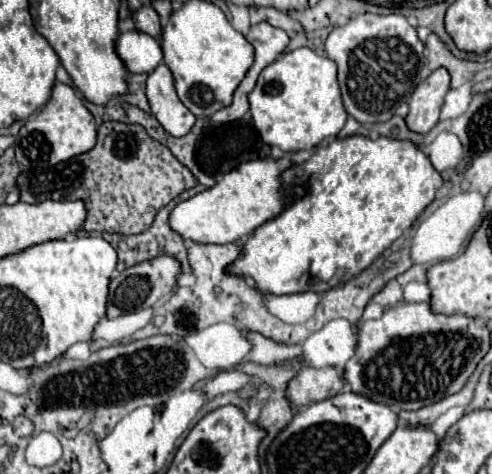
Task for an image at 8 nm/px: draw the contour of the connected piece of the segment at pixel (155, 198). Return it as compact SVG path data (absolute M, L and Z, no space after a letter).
M106 121L98 127L98 141L94 149L72 157L70 161L58 163L52 169L32 173L22 171L16 179L20 201L76 201L82 199L86 205L84 231L108 231L120 235L134 235L146 231L156 213L166 207L182 191L196 187L196 177L182 165L172 151L148 137L140 125L124 125Z

